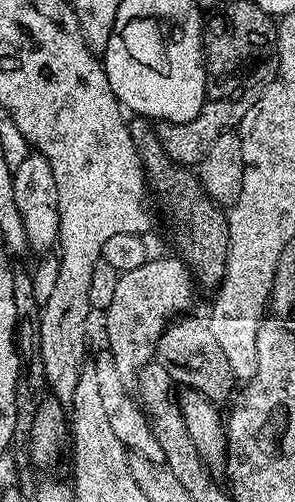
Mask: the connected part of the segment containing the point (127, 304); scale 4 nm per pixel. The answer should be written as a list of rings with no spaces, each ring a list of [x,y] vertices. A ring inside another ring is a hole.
[[[173,256],[166,260],[151,258],[139,266],[139,270],[120,273],[115,298],[112,299],[110,308],[103,312],[103,318],[105,336],[109,339],[107,350],[122,370],[137,368],[145,363],[148,365],[149,356],[151,360],[170,321],[178,314],[188,313],[192,309],[189,307],[193,304],[195,277],[184,260]]]

